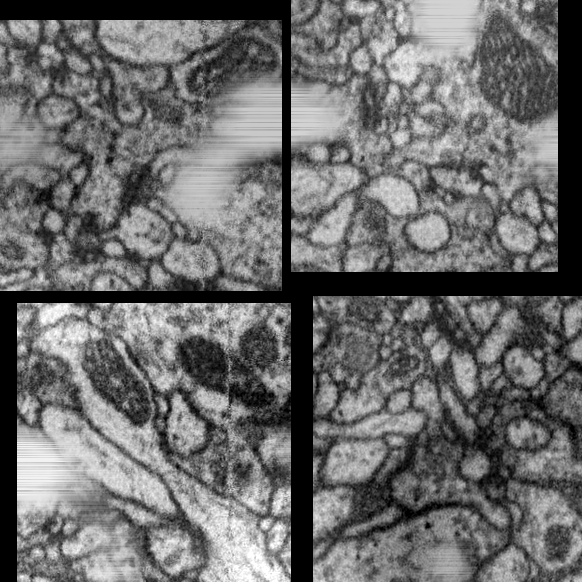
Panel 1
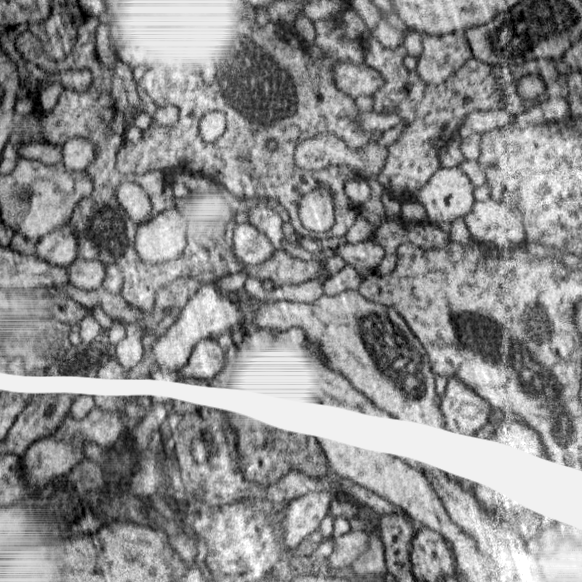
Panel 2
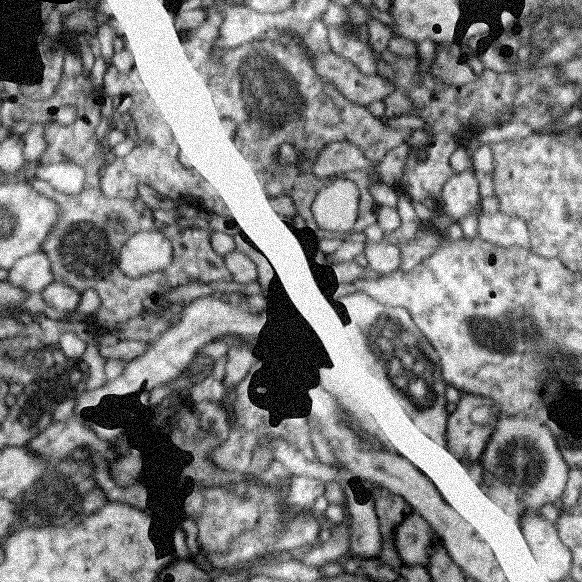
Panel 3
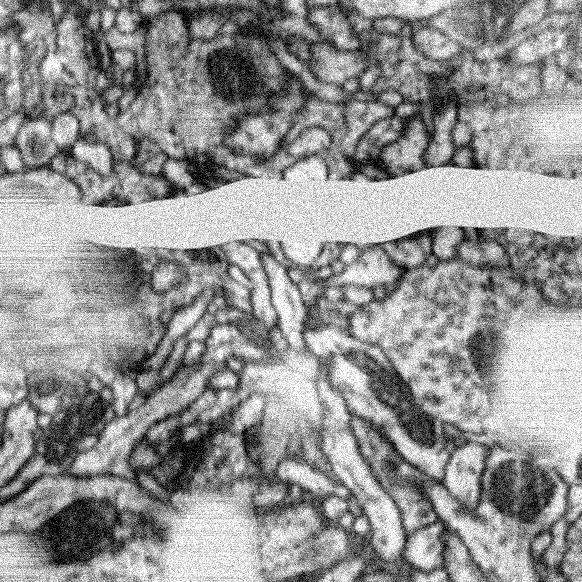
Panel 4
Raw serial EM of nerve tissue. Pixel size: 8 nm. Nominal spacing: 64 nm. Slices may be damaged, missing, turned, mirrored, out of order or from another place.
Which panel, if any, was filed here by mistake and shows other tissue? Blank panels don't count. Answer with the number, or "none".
none

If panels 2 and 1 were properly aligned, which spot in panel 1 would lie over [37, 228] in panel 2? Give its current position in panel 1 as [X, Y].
[302, 218]

